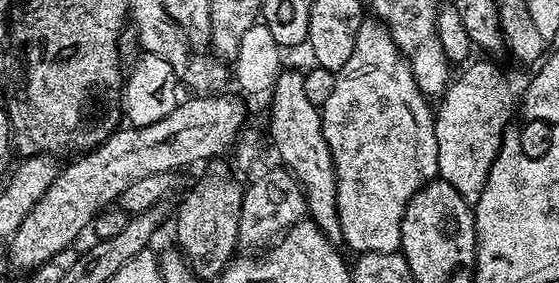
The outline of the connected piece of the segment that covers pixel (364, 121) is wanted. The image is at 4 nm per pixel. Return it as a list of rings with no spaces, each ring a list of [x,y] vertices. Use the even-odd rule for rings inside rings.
[[[370,18],[363,19],[360,26],[360,34],[356,34],[356,50],[352,50],[352,55],[348,57],[348,62],[344,62],[342,69],[335,75],[332,94],[328,97],[328,102],[320,105],[324,138],[328,142],[328,150],[332,150],[334,169],[336,170],[336,182],[338,183],[336,202],[338,203],[340,230],[342,231],[345,247],[350,247],[354,254],[399,251],[402,246],[402,219],[406,213],[406,207],[422,191],[423,186],[439,175],[436,130],[434,129],[435,109],[432,104],[430,108],[430,104],[431,101],[420,90],[420,86],[410,69],[410,64],[396,46],[396,42],[390,36],[385,24],[377,18],[371,18],[371,20]]]

